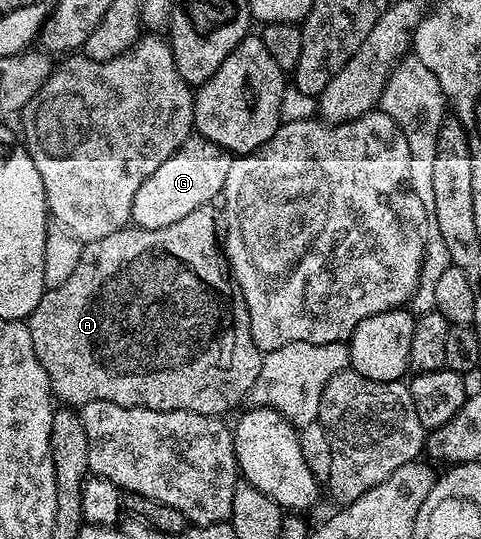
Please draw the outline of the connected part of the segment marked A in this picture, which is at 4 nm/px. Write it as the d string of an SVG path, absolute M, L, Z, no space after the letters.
M213 205L196 208L196 212L188 212L184 220L176 220L176 224L168 224L168 228L141 230L140 227L131 225L129 228L112 232L112 236L104 236L104 240L87 242L80 252L80 264L76 264L72 276L68 276L68 280L64 280L60 288L47 289L40 304L36 304L36 308L31 312L28 325L32 348L36 348L36 356L59 403L70 408L80 408L84 404L92 404L92 400L108 400L112 404L139 406L149 410L187 410L197 414L226 416L233 406L249 399L252 384L256 384L256 376L260 376L264 352L258 347L256 340L252 340L250 313L230 273L224 246L220 241L220 214L214 209Z

